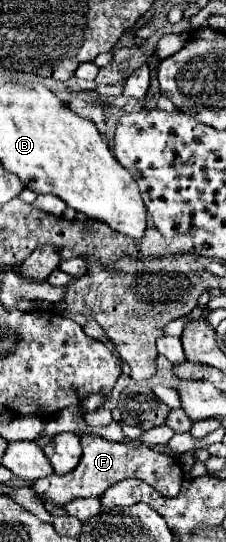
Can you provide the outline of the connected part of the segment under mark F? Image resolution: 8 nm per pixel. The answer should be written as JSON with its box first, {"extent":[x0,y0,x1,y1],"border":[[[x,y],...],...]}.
{"extent":[32,435,184,505],"border":[[[84,435],[80,437],[82,443],[82,457],[80,463],[74,471],[66,475],[48,475],[42,477],[32,485],[32,489],[42,497],[50,499],[54,505],[64,505],[66,501],[72,501],[72,497],[96,497],[102,495],[110,485],[124,481],[124,479],[140,479],[146,481],[150,487],[154,487],[160,495],[164,497],[174,497],[180,491],[184,471],[178,469],[178,461],[152,451],[148,447],[138,447],[138,449],[128,449],[124,443],[114,443],[104,437],[94,437],[94,435]]]}

